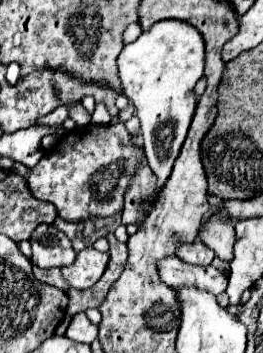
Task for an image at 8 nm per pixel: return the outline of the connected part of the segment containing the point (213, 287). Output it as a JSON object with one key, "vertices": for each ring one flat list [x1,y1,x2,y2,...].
{"vertices":[[166,257,158,263,160,277,170,287,194,287,200,291,210,291,214,295,220,295,226,291,228,277,222,275,218,269,210,267,198,267,184,263,178,257]]}

